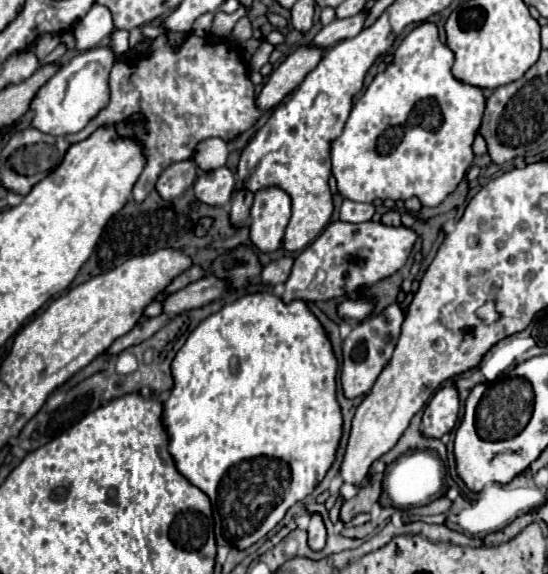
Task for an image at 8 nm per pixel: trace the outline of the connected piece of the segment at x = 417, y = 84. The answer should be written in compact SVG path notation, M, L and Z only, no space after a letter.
M423 21L417 27L413 27L407 37L401 39L401 43L397 45L395 53L393 53L393 61L387 65L387 69L383 73L379 73L371 85L365 89L365 93L361 95L361 99L353 105L351 115L343 127L343 133L331 143L331 163L333 163L333 175L337 179L337 189L345 199L351 201L361 201L361 203L371 203L375 199L393 199L393 201L405 201L409 197L417 197L421 201L423 207L435 207L439 205L449 193L453 193L457 189L457 185L463 181L467 169L473 163L473 139L479 133L479 125L481 125L481 117L485 111L485 95L479 87L473 87L469 83L459 81L457 77L453 77L451 67L455 63L455 53L439 39L439 29L437 23L433 21Z

